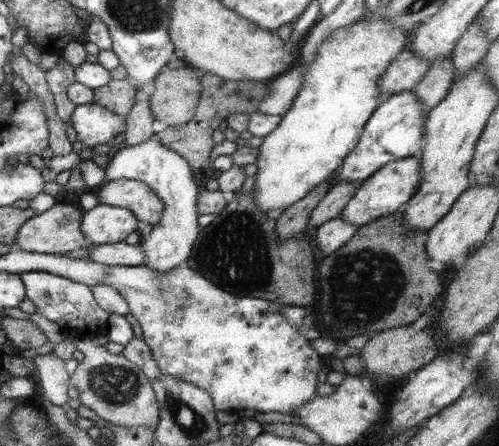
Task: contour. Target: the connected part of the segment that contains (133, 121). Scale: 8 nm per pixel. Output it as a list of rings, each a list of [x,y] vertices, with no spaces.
[[[142,90],[136,97],[135,105],[125,116],[127,126],[124,142],[127,146],[144,144],[156,136],[152,128],[155,118],[149,107],[149,100],[144,100],[141,93]]]

